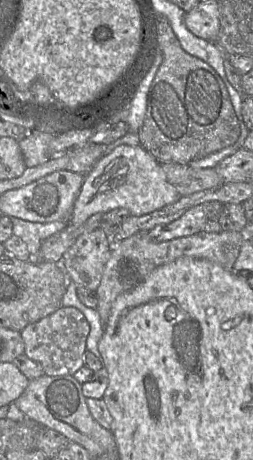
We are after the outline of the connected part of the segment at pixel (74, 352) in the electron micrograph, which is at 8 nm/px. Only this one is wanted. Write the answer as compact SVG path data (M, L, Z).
M60 307L51 315L29 324L21 335L25 344L25 355L41 364L47 376L74 375L84 363L86 342L90 325L85 316L75 307Z

